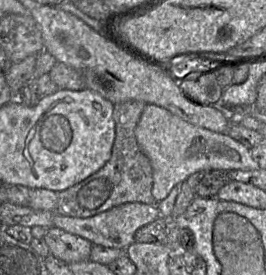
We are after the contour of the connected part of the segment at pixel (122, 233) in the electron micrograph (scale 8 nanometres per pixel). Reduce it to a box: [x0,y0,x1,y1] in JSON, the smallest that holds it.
[53,202,160,249]

